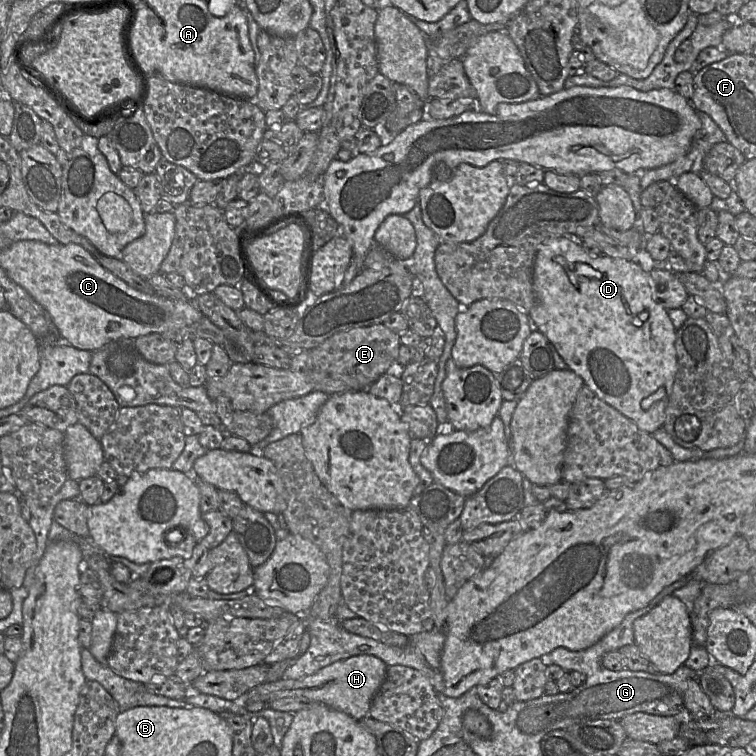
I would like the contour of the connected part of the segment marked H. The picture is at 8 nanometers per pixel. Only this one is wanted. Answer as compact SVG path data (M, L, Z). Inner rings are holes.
M352 656L330 664L315 674L301 679L265 682L249 691L244 698L237 702L263 701L270 703L280 698L307 698L344 712L355 720L361 720L368 716L372 700L386 678L387 668L388 666L376 656Z

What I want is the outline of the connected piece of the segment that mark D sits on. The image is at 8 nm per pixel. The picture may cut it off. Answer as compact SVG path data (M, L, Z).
M570 236L552 237L543 241L536 253L533 268L533 289L536 303L528 316L537 329L554 345L560 356L568 365L568 369L580 376L596 396L615 408L622 415L632 420L639 429L649 434L663 427L665 411L672 392L672 387L677 372L677 356L675 350L676 328L668 315L668 310L659 305L653 298L650 286L649 272L645 271L637 261L613 258L607 255L592 257L580 245L581 241Z

